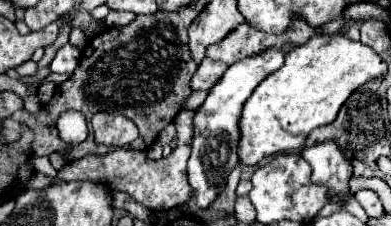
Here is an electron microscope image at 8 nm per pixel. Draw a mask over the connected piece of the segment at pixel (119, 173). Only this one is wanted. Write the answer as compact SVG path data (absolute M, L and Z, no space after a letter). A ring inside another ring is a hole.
M181 110L177 114L175 128L177 128L177 146L167 158L161 160L149 160L147 154L141 150L131 148L117 148L109 154L89 154L77 162L65 164L65 168L57 170L59 180L91 180L91 182L107 182L117 190L127 192L137 202L141 202L147 208L153 210L171 210L177 206L183 206L189 198L189 182L185 178L187 160L191 154L191 140L193 140L193 110Z

